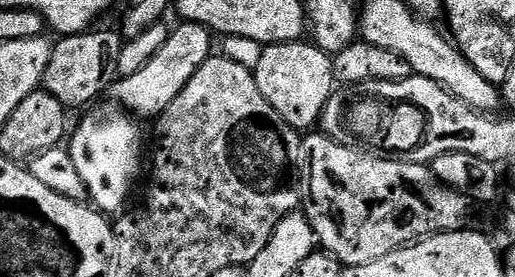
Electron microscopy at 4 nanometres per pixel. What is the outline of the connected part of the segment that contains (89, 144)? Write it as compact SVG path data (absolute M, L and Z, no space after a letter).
M114 109L99 110L96 114L89 115L76 128L75 135L73 130L69 143L73 168L77 168L77 176L87 189L87 198L93 203L94 209L107 216L118 215L128 205L127 197L135 186L139 165L145 162L143 142L135 127L136 119L128 116L122 109Z

